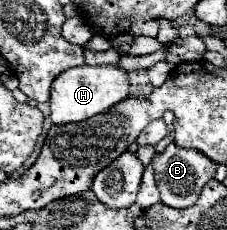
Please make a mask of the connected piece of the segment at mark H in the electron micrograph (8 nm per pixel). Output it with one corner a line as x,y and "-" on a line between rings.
82,65
68,69
52,81
50,89
50,119
52,123
78,123
88,117
94,117
98,113
108,111
116,103
124,101
128,97
130,81
128,73
118,65

